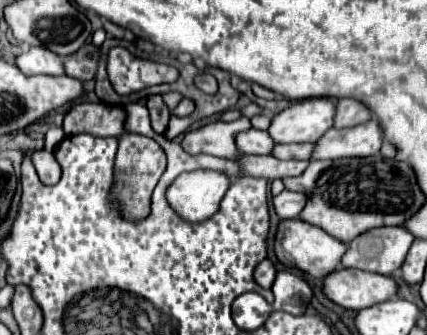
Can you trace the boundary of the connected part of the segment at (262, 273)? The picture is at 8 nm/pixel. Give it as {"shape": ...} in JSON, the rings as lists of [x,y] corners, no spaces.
{"shape":[[[264,259],[260,265],[256,265],[256,269],[254,269],[254,281],[260,287],[270,289],[272,283],[274,283],[274,277],[276,277],[276,269],[274,269],[274,265],[268,259]]]}

